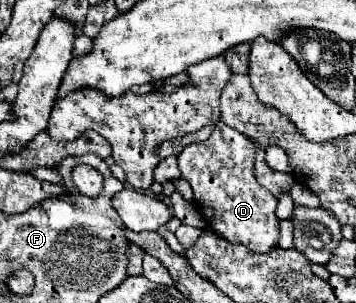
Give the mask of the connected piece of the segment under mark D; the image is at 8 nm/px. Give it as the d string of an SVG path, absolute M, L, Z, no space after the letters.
M219 122L205 142L185 146L177 160L181 176L189 180L193 188L195 206L201 210L207 226L211 226L223 240L247 246L257 254L279 248L281 220L275 216L277 198L265 186L259 186L253 170L255 144L245 134Z

